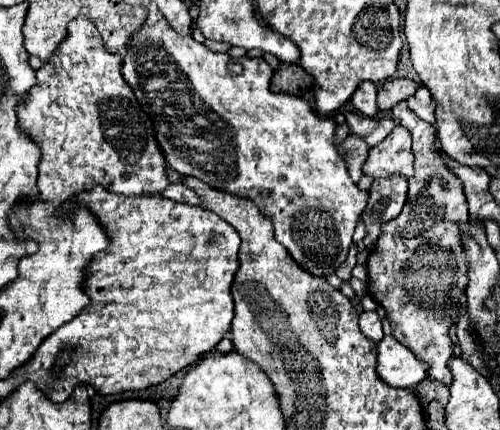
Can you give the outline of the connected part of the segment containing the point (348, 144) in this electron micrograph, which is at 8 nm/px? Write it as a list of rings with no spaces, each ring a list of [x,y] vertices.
[[[350,134],[344,142],[342,142],[342,152],[348,156],[348,170],[350,170],[350,176],[354,182],[358,182],[362,178],[362,166],[366,162],[366,156],[368,156],[368,146],[366,146],[366,140],[362,136],[356,136],[356,134]]]

